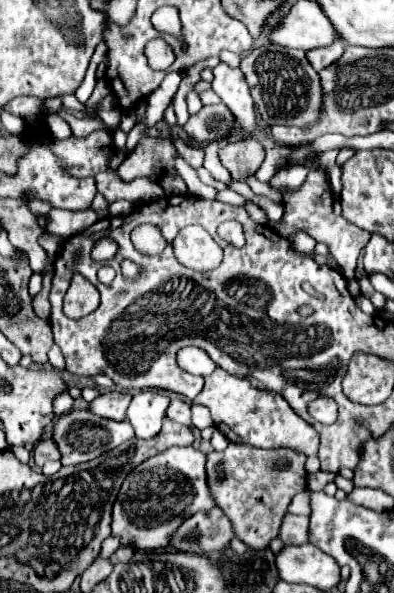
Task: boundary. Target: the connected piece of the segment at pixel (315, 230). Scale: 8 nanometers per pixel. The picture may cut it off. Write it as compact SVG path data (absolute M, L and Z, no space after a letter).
M312 170L306 178L306 182L296 190L296 192L288 192L284 194L284 218L280 222L274 224L274 230L280 232L282 236L294 236L296 232L306 232L308 236L312 236L316 242L324 242L330 246L330 254L332 258L338 262L340 272L348 278L354 280L356 274L356 260L360 250L368 244L370 240L370 232L346 222L340 216L332 214L332 190L326 178L324 170Z

